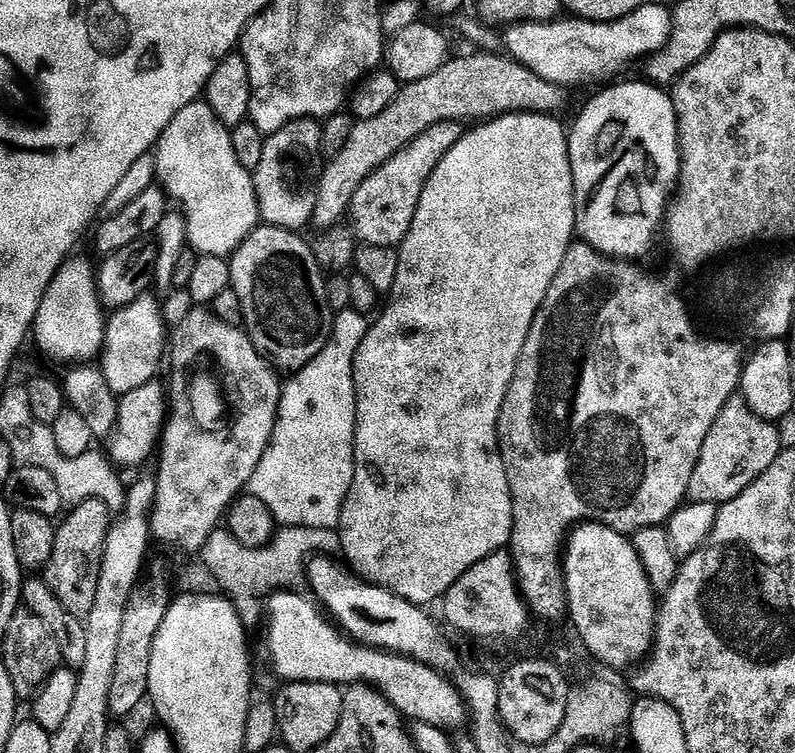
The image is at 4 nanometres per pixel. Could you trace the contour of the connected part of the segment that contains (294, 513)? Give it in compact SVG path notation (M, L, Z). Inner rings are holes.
M355 310L347 311L341 311L337 315L324 349L300 368L289 384L287 381L283 385L276 428L252 474L251 495L267 506L280 526L299 526L309 530L324 530L329 527L324 521L326 414L342 414L338 412L338 402L334 400L358 400L358 385L354 375L356 355L370 327L367 315Z

